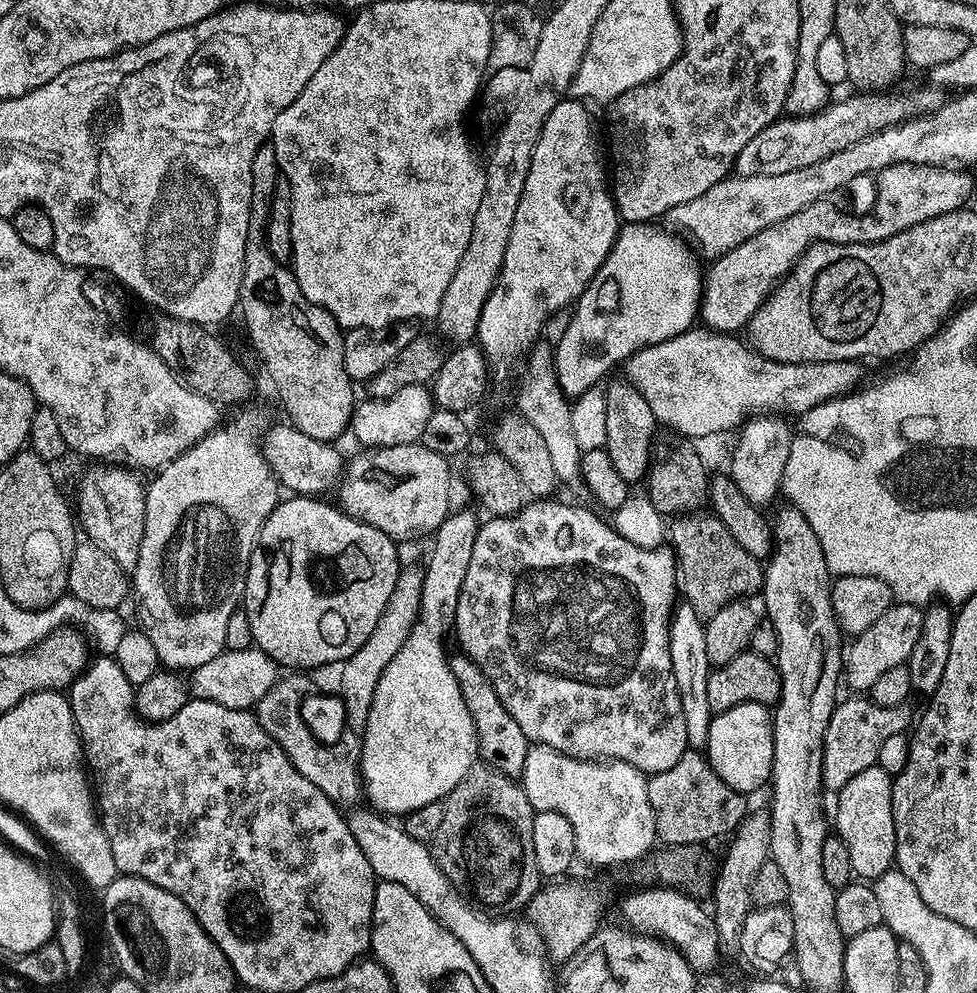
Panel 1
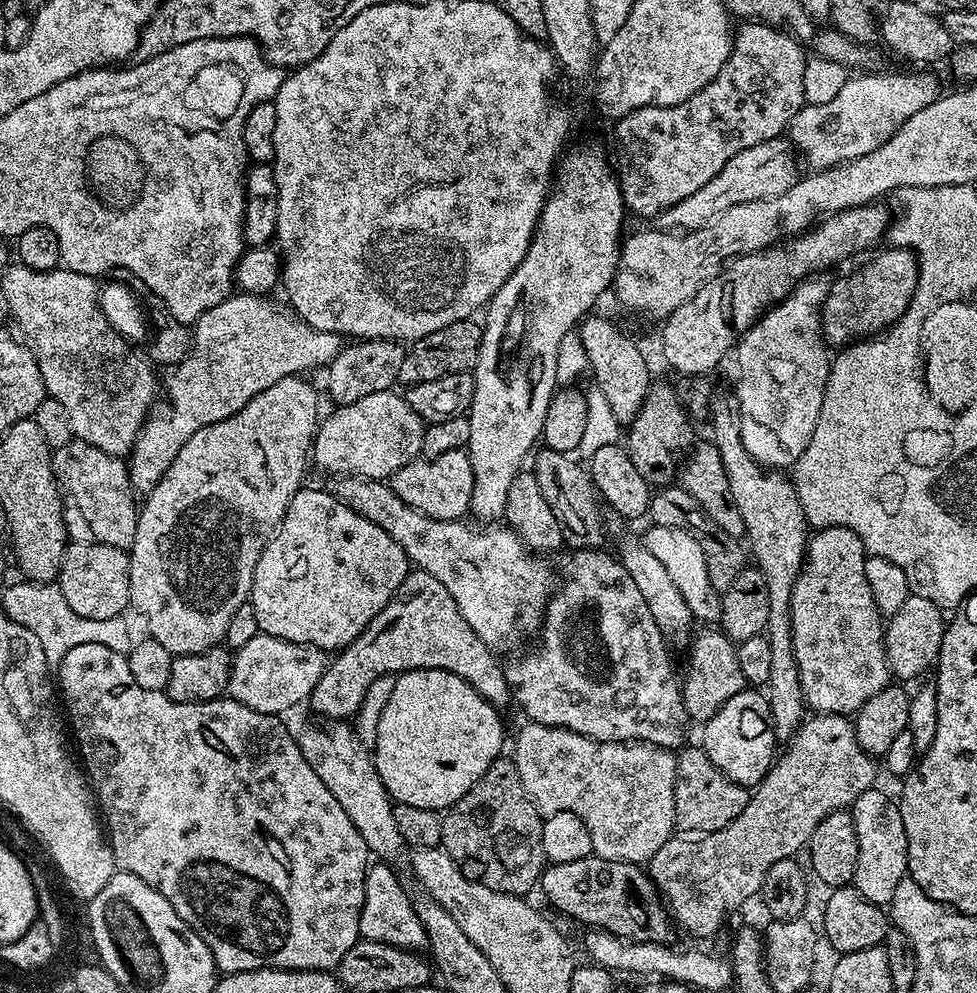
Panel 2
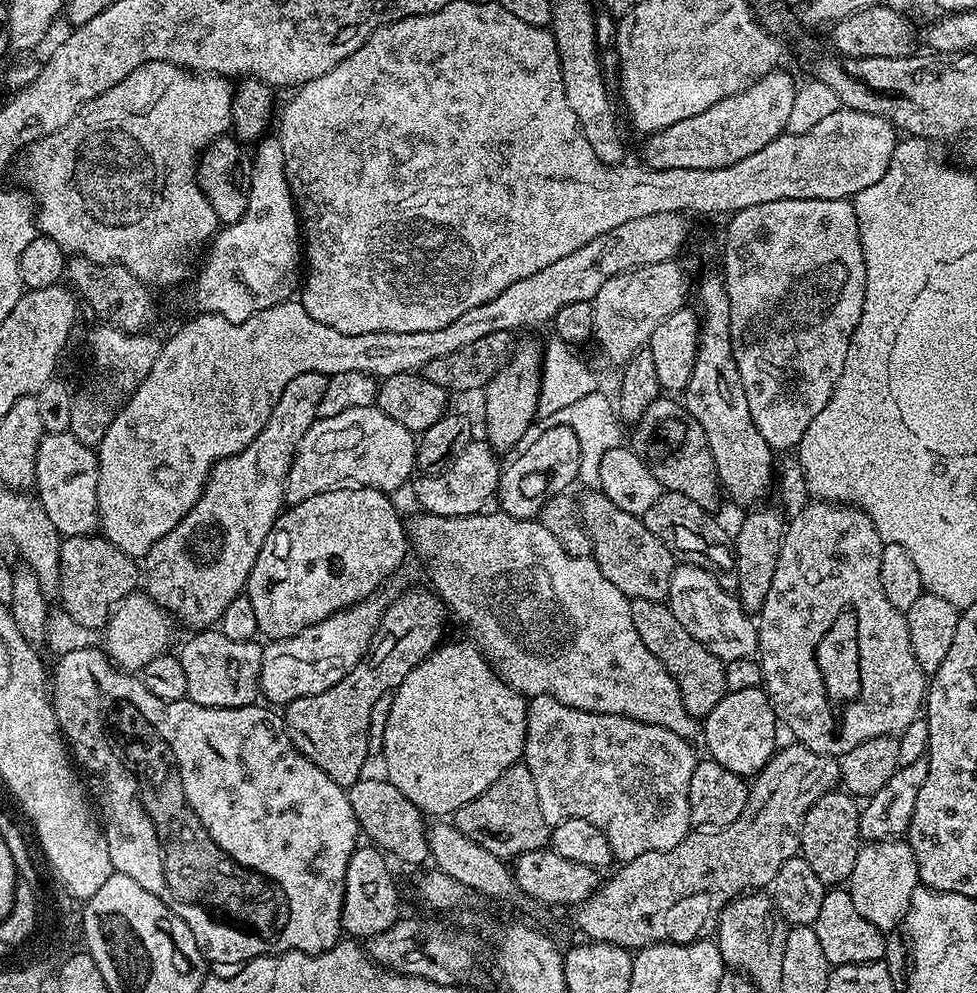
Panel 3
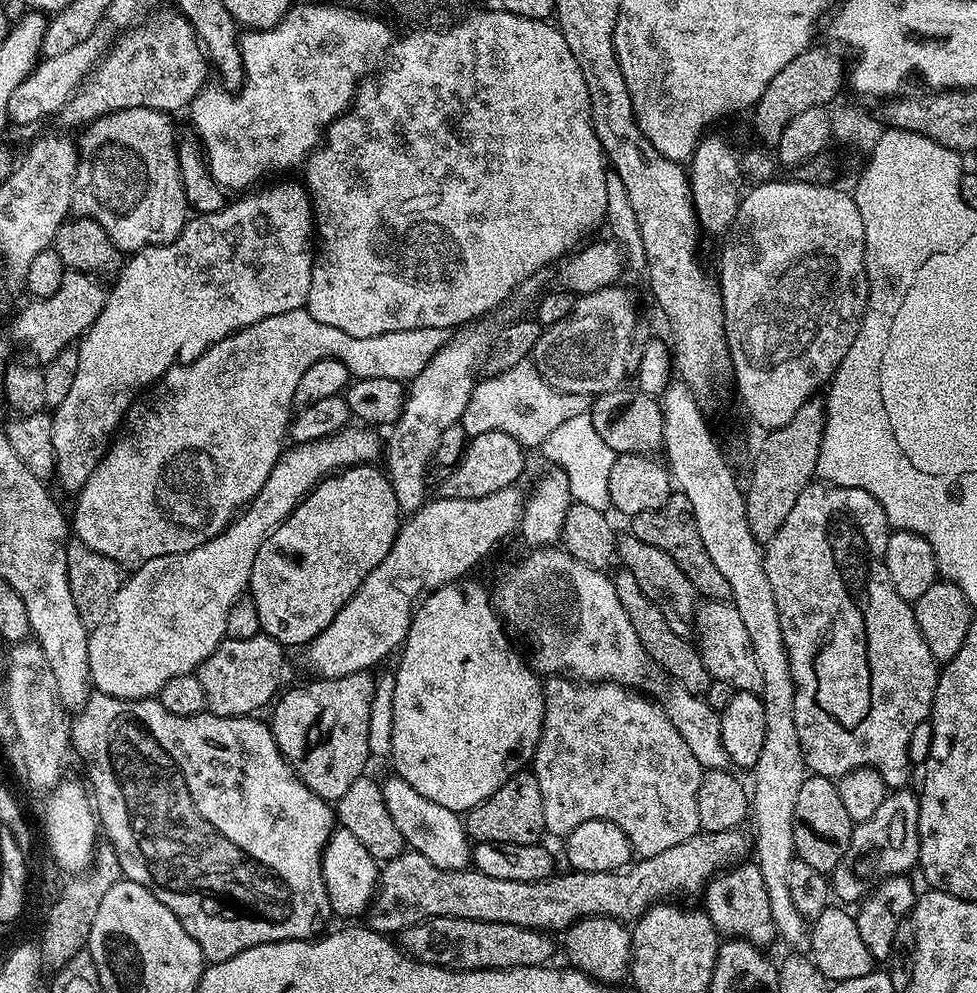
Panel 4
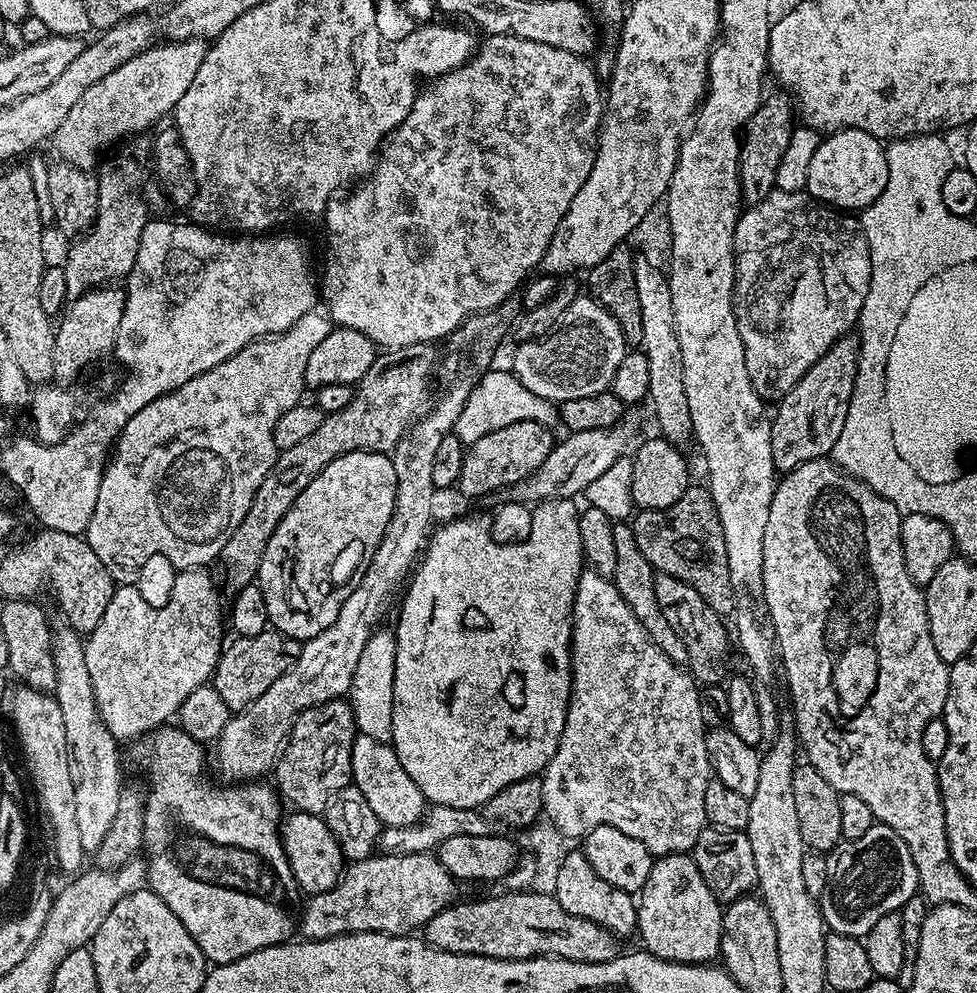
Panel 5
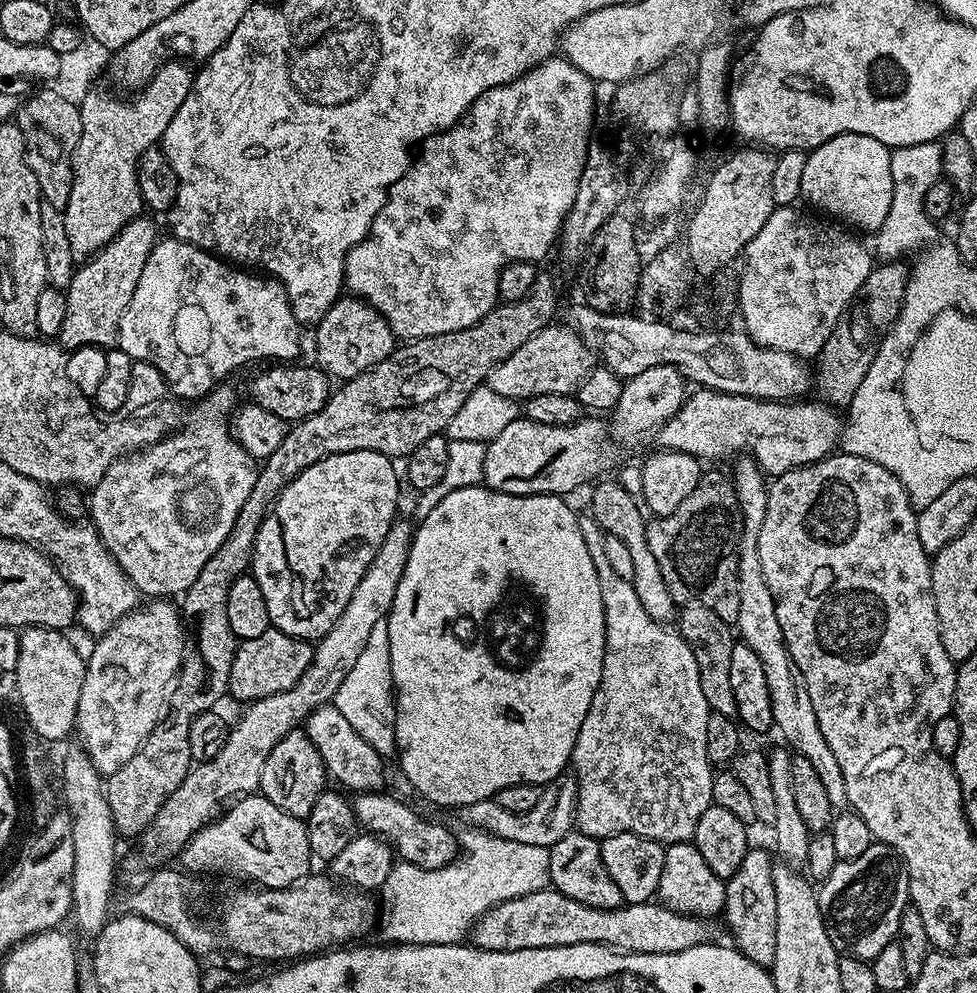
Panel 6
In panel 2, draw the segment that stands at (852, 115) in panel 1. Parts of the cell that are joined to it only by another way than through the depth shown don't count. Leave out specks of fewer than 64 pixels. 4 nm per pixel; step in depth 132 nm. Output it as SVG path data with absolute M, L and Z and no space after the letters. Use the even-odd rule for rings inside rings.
M784 138L758 142L758 146L742 150L742 154L734 154L734 158L730 158L730 162L726 162L726 166L722 166L722 170L718 170L718 174L714 174L714 178L710 178L706 186L702 186L702 190L690 194L690 198L682 198L682 202L661 212L658 217L659 227L664 230L692 232L696 228L705 228L727 208L738 206L742 202L786 194L797 175L796 168L792 165L792 156L794 157L793 145Z

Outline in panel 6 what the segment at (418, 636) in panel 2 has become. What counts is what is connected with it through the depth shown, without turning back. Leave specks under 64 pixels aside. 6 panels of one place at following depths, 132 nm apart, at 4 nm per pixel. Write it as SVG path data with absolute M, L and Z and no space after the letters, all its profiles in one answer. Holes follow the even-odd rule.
M304 730L287 732L270 750L270 758L266 758L266 766L262 766L262 778L258 789L259 795L266 797L278 810L290 814L294 818L307 821L314 802L325 791L326 771L323 758L315 748Z

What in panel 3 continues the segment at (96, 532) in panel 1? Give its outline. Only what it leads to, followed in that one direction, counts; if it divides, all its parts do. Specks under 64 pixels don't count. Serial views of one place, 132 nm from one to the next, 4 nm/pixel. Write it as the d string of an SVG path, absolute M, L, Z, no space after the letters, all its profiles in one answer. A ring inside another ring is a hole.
M69 431L49 432L40 439L34 492L41 510L46 512L47 518L52 521L61 537L90 536L100 528L99 466L100 457L94 449L78 442L78 438L74 438Z

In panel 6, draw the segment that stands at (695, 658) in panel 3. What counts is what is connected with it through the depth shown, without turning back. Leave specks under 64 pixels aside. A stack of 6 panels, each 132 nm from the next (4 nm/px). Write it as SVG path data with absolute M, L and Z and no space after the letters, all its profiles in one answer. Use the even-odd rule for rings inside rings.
M612 478L601 479L595 485L597 488L592 492L590 515L607 535L620 539L630 550L630 559L634 566L634 578L631 580L634 586L634 594L638 594L638 602L642 602L646 614L650 614L650 618L654 618L654 622L665 626L671 625L677 619L678 605L675 596L668 588L666 578L662 578L662 569L659 568L654 553L646 542L648 520L646 519L645 509L634 492L634 497L632 497L632 492L626 485L608 479Z

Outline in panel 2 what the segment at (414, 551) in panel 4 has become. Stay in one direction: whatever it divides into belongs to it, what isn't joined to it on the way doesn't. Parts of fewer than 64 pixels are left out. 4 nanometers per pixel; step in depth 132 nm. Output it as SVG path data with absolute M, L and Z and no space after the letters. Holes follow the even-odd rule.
M261 634L250 638L246 646L235 649L226 692L239 704L250 706L250 710L271 716L284 714L287 708L303 700L305 703L311 697L314 686L318 686L318 678L322 678L329 663L323 648L311 648L308 644L295 644Z

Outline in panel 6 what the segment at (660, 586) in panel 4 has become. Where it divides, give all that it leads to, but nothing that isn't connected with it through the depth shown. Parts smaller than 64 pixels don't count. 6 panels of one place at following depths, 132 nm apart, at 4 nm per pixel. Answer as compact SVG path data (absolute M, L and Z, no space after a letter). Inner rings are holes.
M689 602L679 609L678 631L680 637L686 642L686 646L690 646L690 654L694 654L694 662L698 662L698 678L702 682L702 695L705 696L709 709L718 714L735 717L734 690L730 690L730 654L734 643L733 625L718 618L714 610L706 610L706 606Z

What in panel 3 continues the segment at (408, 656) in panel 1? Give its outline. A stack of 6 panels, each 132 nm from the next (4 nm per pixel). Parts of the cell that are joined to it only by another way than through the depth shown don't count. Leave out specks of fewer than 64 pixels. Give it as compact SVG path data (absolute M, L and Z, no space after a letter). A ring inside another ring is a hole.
M456 640L453 644L441 643L440 647L431 652L421 664L414 666L414 670L410 670L410 674L406 674L406 678L402 678L396 691L391 693L392 705L390 706L389 717L386 719L382 755L384 768L388 771L385 772L386 779L394 786L398 786L398 790L402 790L402 794L406 794L406 798L410 798L410 802L414 802L414 806L418 806L421 812L429 817L436 816L432 818L451 817L459 808L466 806L466 802L478 798L478 794L487 790L510 765L521 763L524 755L524 743L528 733L528 700L514 691L502 677L496 675L495 668L488 663L488 657L480 651L475 643L465 640Z

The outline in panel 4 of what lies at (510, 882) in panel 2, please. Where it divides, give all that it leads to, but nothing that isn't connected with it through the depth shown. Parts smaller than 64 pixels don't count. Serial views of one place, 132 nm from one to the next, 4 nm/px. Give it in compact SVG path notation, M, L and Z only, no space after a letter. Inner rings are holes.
M531 770L515 772L490 798L478 806L469 808L463 817L464 829L476 842L514 842L515 844L539 844L545 835L542 814L542 790L538 790L538 778Z

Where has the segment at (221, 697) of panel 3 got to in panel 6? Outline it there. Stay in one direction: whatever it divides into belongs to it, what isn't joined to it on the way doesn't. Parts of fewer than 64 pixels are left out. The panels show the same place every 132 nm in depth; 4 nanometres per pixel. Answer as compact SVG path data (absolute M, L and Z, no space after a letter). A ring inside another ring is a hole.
M275 630L261 634L259 638L239 641L234 662L230 666L227 695L236 700L251 702L290 690L310 666L313 649L309 641Z

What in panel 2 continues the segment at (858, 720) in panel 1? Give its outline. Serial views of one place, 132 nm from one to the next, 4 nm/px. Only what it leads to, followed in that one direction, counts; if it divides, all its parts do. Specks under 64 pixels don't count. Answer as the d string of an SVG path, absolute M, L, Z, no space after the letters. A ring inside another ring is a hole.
M829 712L809 715L792 733L786 747L785 752L783 749L775 757L772 769L751 789L746 810L742 810L730 826L701 835L699 839L670 839L648 861L646 871L677 929L685 928L692 936L714 935L727 912L742 907L752 895L755 897L761 891L774 862L793 858L798 854L796 852L803 853L822 818L831 812L851 809L852 803L877 783L877 761L862 750L855 723L848 716Z

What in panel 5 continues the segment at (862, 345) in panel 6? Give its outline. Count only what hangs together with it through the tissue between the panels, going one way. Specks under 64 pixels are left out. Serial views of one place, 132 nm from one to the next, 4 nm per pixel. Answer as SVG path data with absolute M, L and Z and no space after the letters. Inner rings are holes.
M849 334L842 337L818 362L808 366L806 374L785 396L779 397L775 405L776 416L771 417L772 422L772 453L774 454L774 466L781 473L791 472L799 464L804 464L807 460L823 460L831 457L834 446L838 442L838 437L842 435L842 426L846 426L846 410L850 398L854 394L854 382L858 374L858 358L860 357L860 337L856 334Z

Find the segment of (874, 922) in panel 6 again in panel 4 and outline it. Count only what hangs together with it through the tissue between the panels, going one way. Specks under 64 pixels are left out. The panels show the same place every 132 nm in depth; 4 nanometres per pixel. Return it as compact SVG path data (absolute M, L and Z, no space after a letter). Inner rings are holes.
M892 790L888 797L878 806L878 810L866 818L866 822L855 825L850 838L850 846L846 846L846 854L842 854L842 862L830 874L830 888L837 901L852 906L864 899L881 880L888 879L893 874L908 874L917 867L920 858L920 839L918 838L918 814L920 813L920 798L915 791Z

